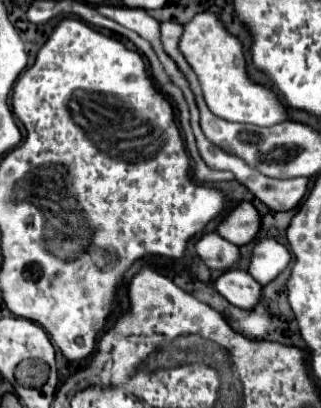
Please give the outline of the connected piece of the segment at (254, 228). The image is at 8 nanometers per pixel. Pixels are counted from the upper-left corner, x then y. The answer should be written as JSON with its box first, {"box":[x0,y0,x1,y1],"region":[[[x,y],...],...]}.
{"box":[217,201,261,247],"region":[[[243,201],[221,221],[217,231],[221,237],[241,247],[241,245],[251,243],[257,237],[259,229],[261,229],[259,211],[251,203]]]}

